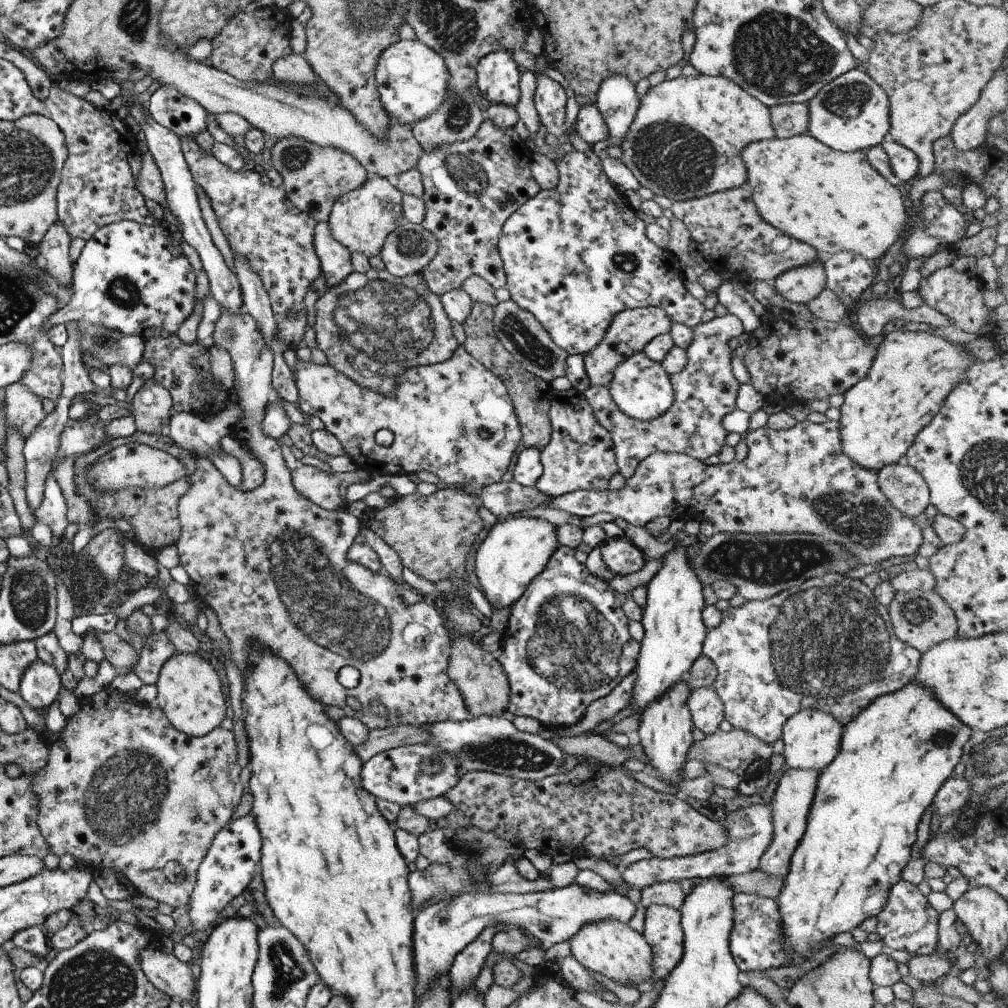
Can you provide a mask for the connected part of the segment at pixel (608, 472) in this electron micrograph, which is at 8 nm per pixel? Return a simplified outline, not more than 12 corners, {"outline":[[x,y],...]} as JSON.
{"outline":[[556,391],[539,492],[603,491],[614,442],[583,393]]}

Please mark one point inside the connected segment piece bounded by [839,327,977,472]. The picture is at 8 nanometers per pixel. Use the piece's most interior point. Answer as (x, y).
(912, 374)

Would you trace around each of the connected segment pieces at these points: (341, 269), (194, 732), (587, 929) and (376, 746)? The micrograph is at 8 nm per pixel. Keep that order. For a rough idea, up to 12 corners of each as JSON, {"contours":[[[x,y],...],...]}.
{"contours":[[[327,222],[317,223],[313,245],[326,288],[343,284],[353,271],[346,246]],[[206,652],[164,662],[154,705],[201,737],[226,716]],[[628,923],[584,924],[572,956],[613,982],[646,984],[650,946]],[[424,725],[371,730],[354,752],[365,763],[402,745],[427,743]]]}

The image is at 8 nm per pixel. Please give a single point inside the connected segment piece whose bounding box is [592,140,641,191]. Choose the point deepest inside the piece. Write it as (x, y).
(616, 171)

